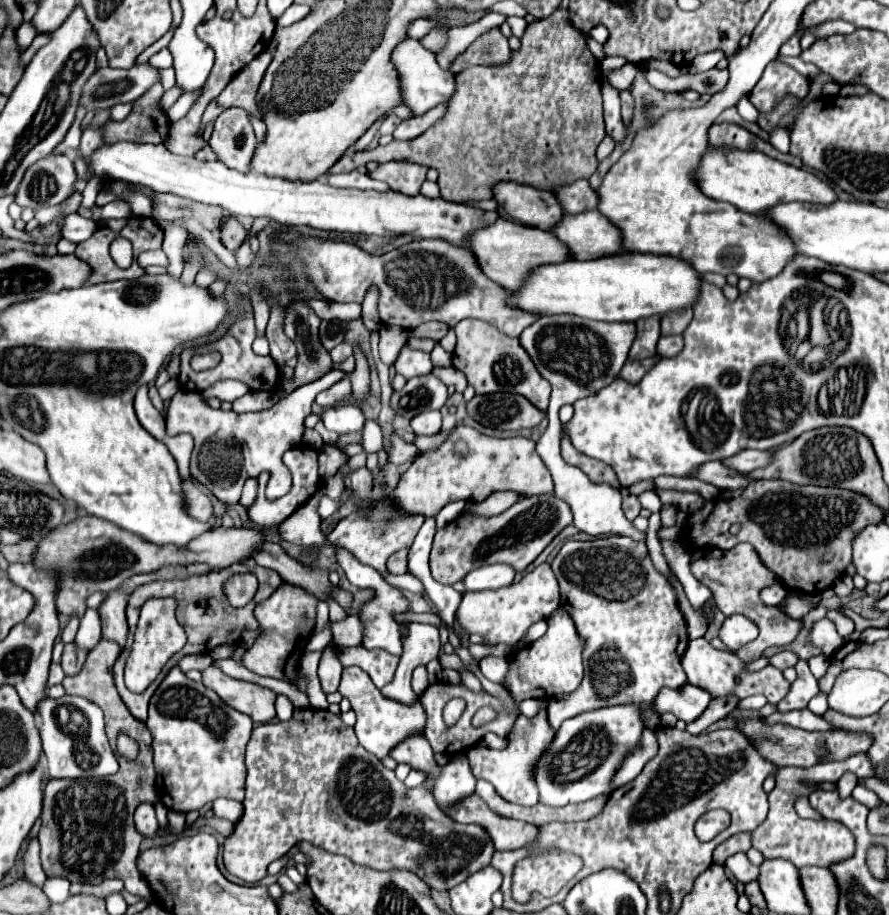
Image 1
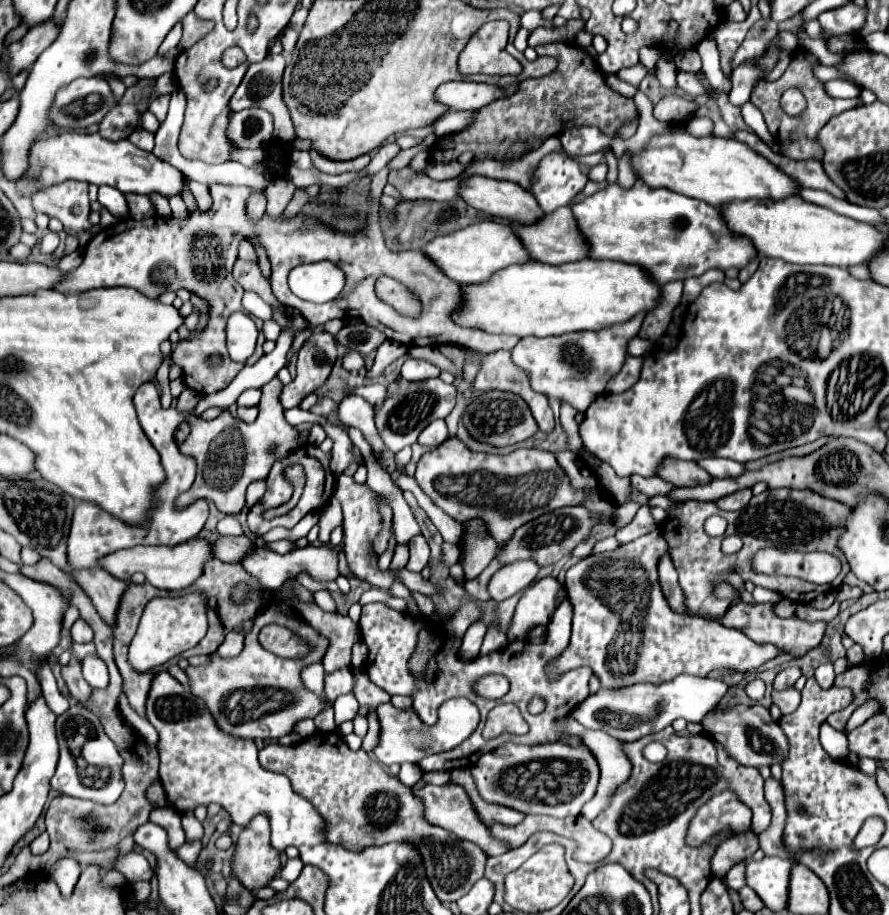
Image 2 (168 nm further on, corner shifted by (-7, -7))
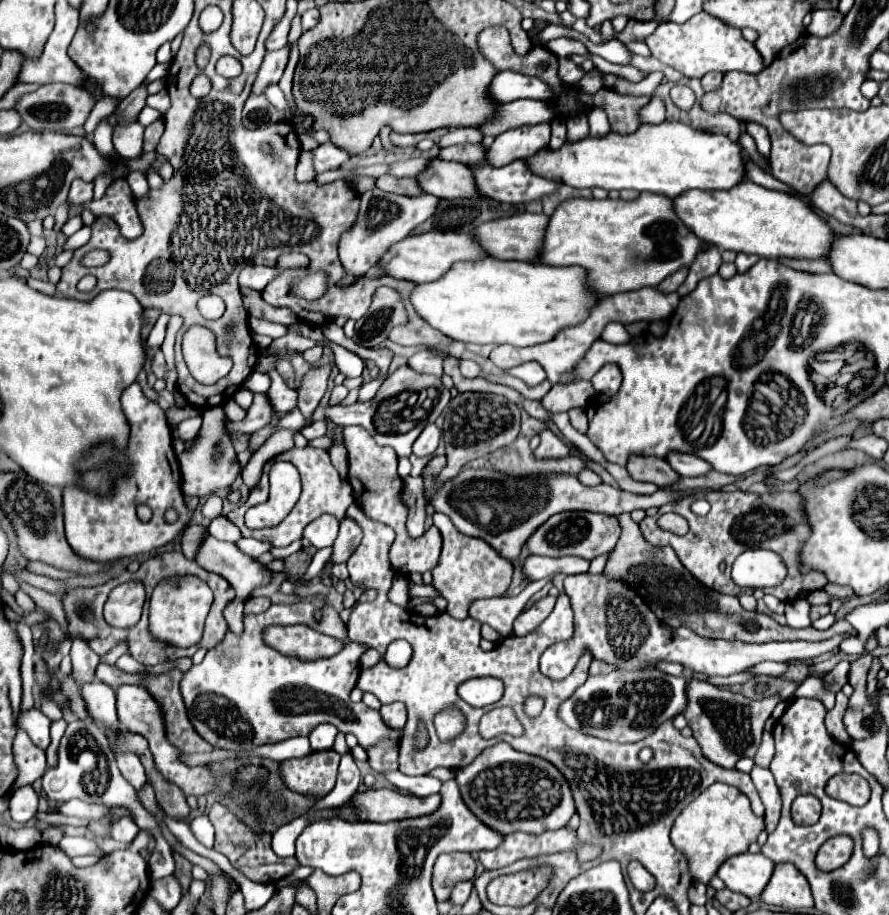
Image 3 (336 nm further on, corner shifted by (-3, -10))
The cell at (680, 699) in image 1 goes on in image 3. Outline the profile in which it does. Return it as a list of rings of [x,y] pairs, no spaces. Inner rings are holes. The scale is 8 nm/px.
[[[657,668],[649,670],[613,670],[609,674],[589,676],[571,698],[561,702],[559,718],[583,734],[613,742],[637,742],[653,734],[665,720],[683,714],[685,710],[685,680],[669,676]]]

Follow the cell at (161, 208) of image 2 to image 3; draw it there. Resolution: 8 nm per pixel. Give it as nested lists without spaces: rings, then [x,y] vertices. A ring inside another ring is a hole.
[[[137,170],[137,172],[131,172],[129,178],[125,178],[125,180],[129,182],[129,186],[131,186],[131,190],[133,190],[133,194],[135,194],[137,198],[143,198],[145,192],[149,192],[149,184],[147,184],[143,172],[139,172],[139,170]]]

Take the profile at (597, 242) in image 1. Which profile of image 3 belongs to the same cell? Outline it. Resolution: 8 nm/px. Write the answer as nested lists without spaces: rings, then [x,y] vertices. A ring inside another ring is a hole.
[[[523,212],[523,214],[513,214],[513,216],[507,216],[507,218],[499,218],[499,220],[483,222],[471,234],[481,244],[485,254],[489,254],[491,258],[535,262],[537,254],[541,252],[541,236],[545,234],[545,222],[547,222],[545,214]]]

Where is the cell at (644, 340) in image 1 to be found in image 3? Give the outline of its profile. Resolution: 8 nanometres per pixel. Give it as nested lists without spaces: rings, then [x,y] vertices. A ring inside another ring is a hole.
[[[679,268],[677,272],[669,274],[669,276],[659,284],[659,290],[663,290],[663,292],[675,292],[675,290],[683,284],[685,276],[687,276],[687,270],[685,270],[685,268]]]

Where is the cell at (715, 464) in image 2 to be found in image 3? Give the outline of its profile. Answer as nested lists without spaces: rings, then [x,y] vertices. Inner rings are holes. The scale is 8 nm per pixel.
[[[669,452],[665,456],[665,460],[669,462],[669,466],[679,474],[679,476],[703,476],[711,470],[711,466],[693,456],[693,454],[683,454],[683,452]]]

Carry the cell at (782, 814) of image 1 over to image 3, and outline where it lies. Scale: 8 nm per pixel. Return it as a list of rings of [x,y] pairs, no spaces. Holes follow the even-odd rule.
[[[757,764],[751,770],[751,778],[753,778],[753,784],[765,804],[765,830],[773,832],[779,822],[779,812],[781,812],[781,794],[777,790],[775,778],[773,778],[771,770],[761,768]]]

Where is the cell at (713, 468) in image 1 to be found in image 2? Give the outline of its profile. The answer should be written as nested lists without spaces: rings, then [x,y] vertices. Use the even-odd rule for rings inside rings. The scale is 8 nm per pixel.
[[[665,459],[659,477],[673,483],[675,487],[697,487],[711,483],[711,475],[699,467],[695,461],[677,461],[677,459]]]

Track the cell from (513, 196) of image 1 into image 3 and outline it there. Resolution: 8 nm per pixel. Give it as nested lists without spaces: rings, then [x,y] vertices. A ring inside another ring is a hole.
[[[435,158],[415,180],[423,192],[439,198],[479,198],[473,186],[471,170],[459,162],[445,162]]]

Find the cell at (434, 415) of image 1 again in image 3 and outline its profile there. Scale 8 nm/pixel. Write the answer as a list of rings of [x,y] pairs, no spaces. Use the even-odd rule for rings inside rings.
[[[435,424],[425,426],[425,430],[419,434],[419,438],[413,444],[413,454],[415,456],[433,456],[437,446],[439,446],[441,430]]]

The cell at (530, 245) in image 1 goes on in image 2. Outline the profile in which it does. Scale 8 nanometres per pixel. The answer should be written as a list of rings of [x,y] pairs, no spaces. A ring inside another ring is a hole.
[[[479,221],[473,223],[461,231],[435,237],[425,249],[425,255],[441,267],[445,275],[451,279],[465,283],[465,285],[477,285],[477,283],[487,283],[497,271],[509,267],[509,265],[521,265],[529,263],[529,251],[517,237],[515,229],[511,225],[503,225],[497,221]]]

